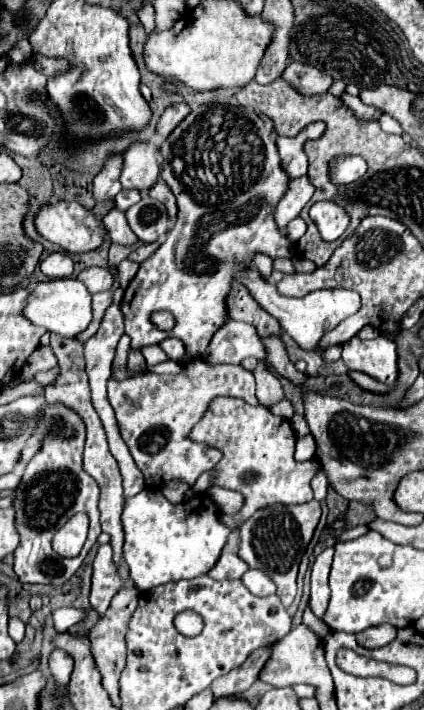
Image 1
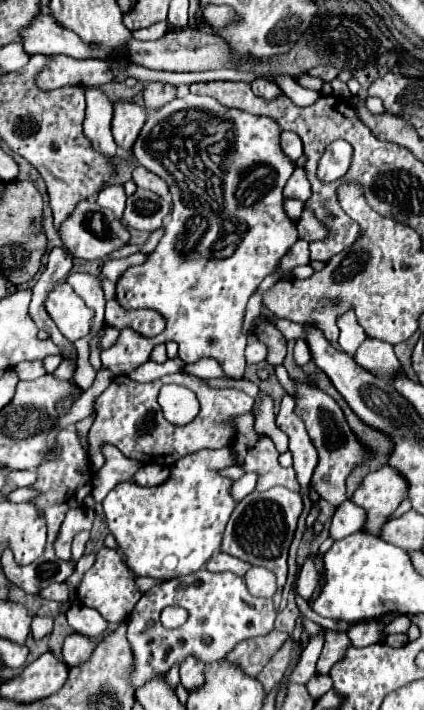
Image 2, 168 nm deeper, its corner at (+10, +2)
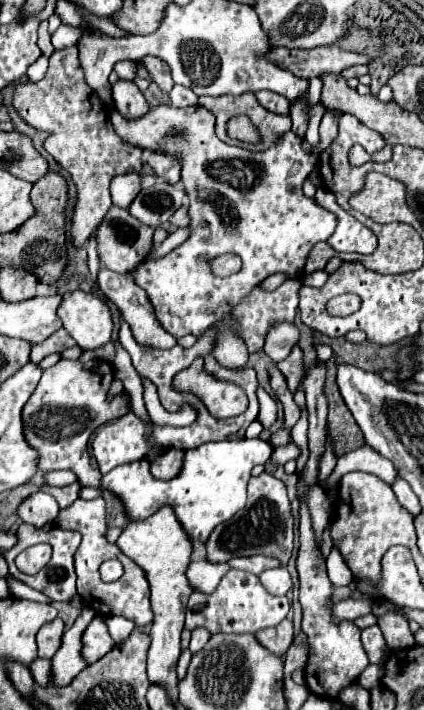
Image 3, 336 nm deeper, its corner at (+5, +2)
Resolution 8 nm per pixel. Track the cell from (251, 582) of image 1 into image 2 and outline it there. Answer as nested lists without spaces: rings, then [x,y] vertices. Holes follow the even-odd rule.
[[[250,567],[244,581],[248,591],[256,597],[272,597],[276,593],[276,577],[264,567]]]

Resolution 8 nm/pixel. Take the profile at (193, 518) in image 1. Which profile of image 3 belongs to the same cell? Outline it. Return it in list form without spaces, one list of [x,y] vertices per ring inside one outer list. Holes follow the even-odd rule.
[[[239,439],[239,441],[217,441],[203,443],[185,453],[183,471],[171,479],[155,479],[149,471],[149,461],[141,459],[137,463],[119,465],[107,475],[103,475],[103,489],[111,489],[125,505],[129,521],[139,521],[153,515],[163,503],[171,503],[181,525],[193,539],[207,541],[211,531],[241,511],[247,503],[247,481],[251,469],[265,463],[273,449],[263,439]]]

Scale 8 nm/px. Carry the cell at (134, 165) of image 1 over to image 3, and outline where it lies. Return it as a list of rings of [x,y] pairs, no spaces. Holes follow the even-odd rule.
[[[119,79],[113,85],[113,103],[125,117],[141,117],[149,111],[149,103],[135,85],[135,81]]]

